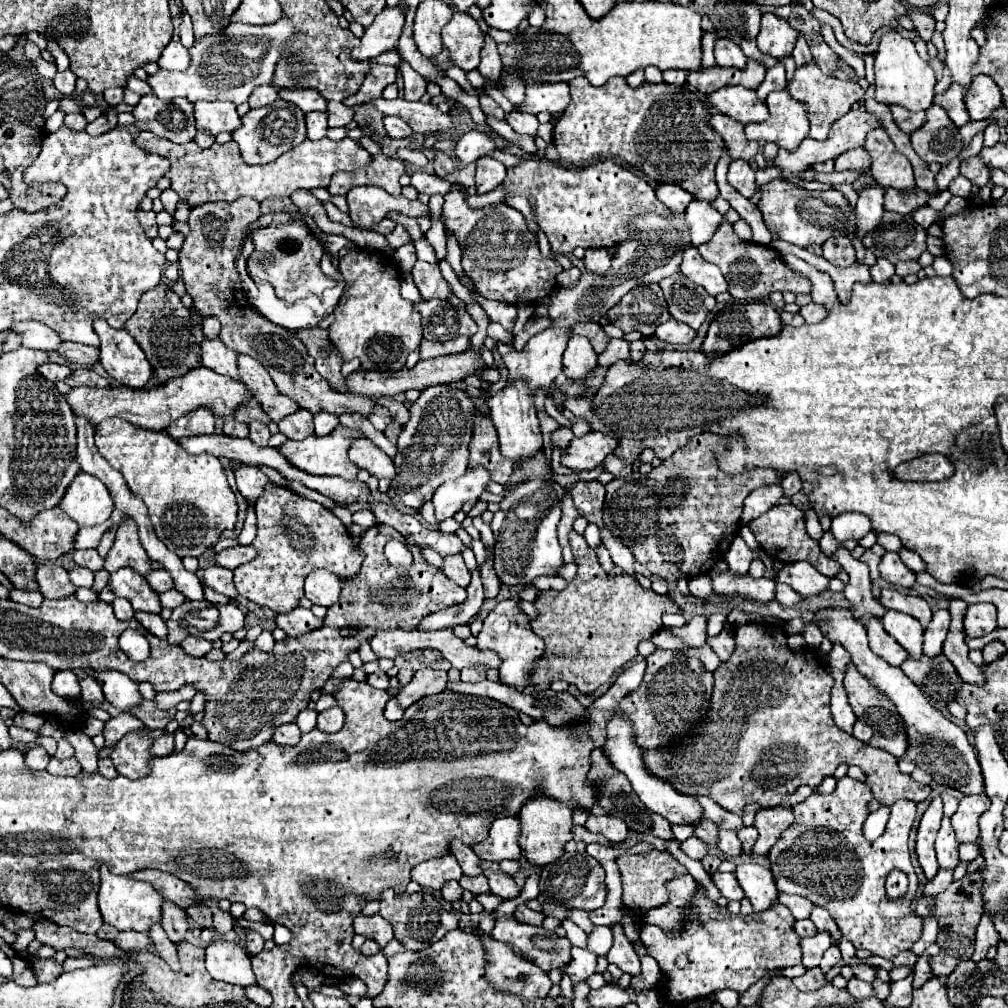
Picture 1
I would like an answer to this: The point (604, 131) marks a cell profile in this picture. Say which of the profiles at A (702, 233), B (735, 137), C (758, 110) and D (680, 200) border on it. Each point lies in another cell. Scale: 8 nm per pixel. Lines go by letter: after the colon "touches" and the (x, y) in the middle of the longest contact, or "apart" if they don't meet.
A: touches (702, 200)
B: touches (714, 130)
C: touches (709, 103)
D: touches (681, 188)

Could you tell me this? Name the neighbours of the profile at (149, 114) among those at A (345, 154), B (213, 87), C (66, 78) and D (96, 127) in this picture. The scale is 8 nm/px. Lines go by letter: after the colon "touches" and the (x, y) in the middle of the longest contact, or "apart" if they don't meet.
A: touches (166, 138)
B: touches (173, 99)
C: apart
D: apart

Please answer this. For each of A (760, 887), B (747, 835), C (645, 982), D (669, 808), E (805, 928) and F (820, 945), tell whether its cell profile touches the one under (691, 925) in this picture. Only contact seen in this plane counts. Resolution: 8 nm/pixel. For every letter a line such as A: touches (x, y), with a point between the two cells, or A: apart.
A: touches (766, 908)
B: apart
C: touches (658, 965)
D: apart
E: touches (795, 931)
F: touches (800, 950)

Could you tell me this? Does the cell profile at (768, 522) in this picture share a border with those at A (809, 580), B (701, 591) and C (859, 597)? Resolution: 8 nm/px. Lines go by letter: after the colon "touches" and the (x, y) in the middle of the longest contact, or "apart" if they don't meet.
A: touches (812, 565)
B: apart
C: touches (836, 561)

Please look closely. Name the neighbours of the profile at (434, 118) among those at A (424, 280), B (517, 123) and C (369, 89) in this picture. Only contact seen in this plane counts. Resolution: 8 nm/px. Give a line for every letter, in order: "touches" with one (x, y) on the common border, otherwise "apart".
A: apart
B: apart
C: touches (372, 98)

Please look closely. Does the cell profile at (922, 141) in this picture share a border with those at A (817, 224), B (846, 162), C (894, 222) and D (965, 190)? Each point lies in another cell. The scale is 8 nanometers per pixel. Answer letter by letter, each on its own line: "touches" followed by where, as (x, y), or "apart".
A: apart
B: apart
C: apart
D: apart

